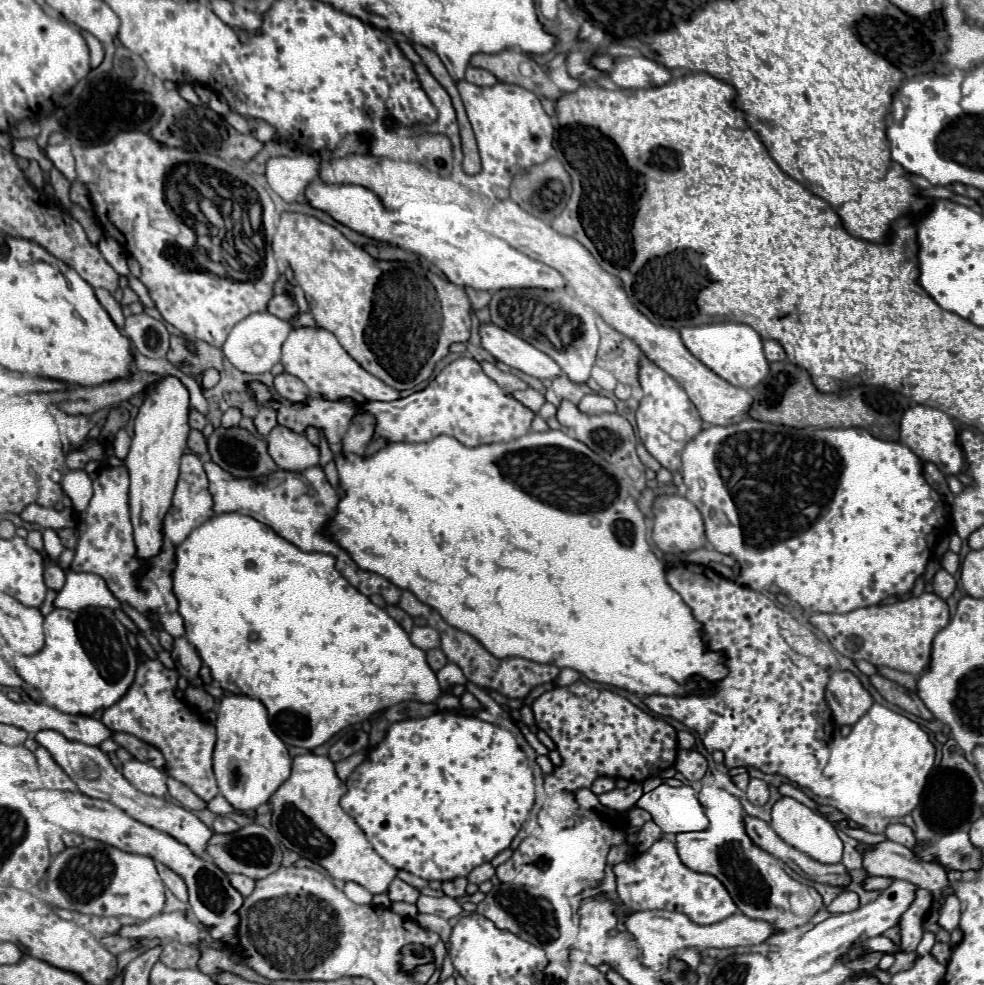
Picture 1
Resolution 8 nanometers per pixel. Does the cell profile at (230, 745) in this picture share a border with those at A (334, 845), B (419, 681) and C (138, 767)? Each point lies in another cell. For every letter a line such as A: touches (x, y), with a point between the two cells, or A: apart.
A: touches (283, 781)
B: touches (266, 711)
C: apart

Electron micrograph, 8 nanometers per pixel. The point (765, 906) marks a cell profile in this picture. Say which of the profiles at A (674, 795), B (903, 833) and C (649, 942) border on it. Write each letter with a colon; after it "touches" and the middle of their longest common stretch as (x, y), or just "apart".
A: touches (705, 814)
B: apart
C: touches (757, 920)

